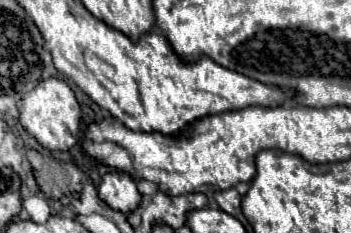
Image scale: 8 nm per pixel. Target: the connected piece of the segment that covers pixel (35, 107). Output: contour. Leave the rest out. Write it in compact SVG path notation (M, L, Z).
M44 79L20 101L20 123L22 127L36 137L36 141L50 151L70 151L80 141L80 121L84 113L74 95L62 79Z

